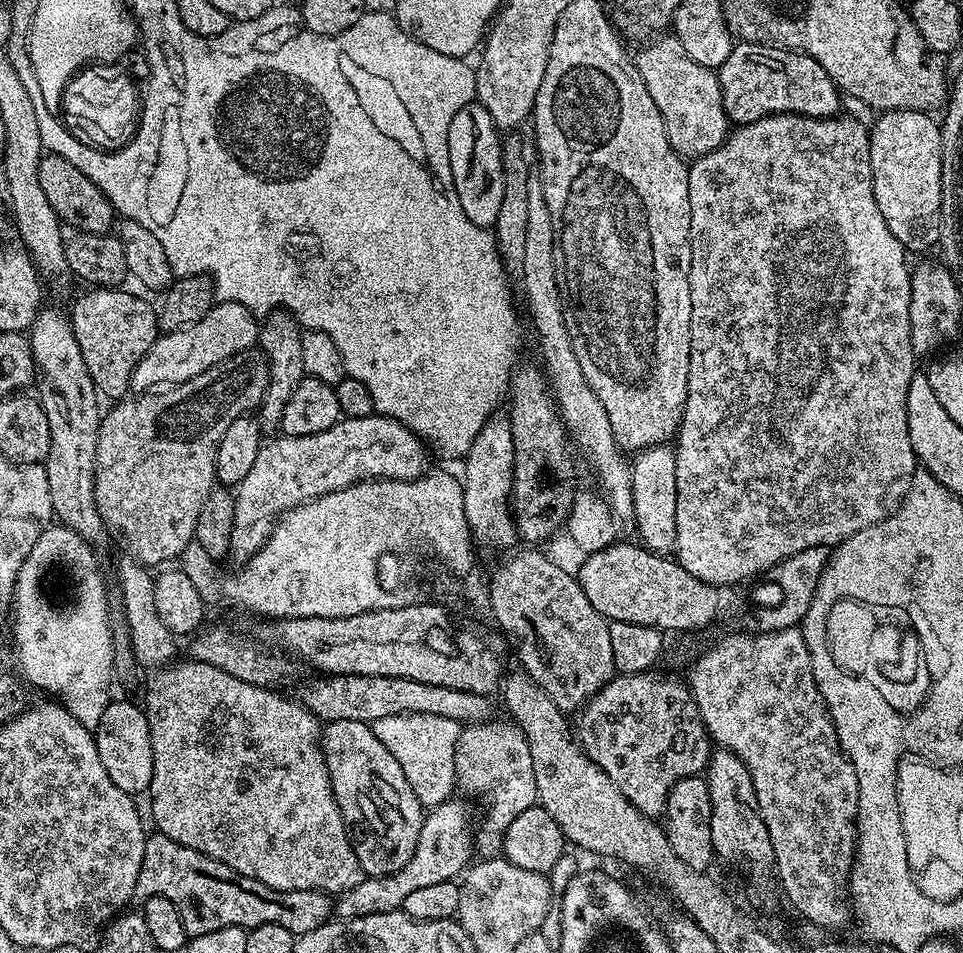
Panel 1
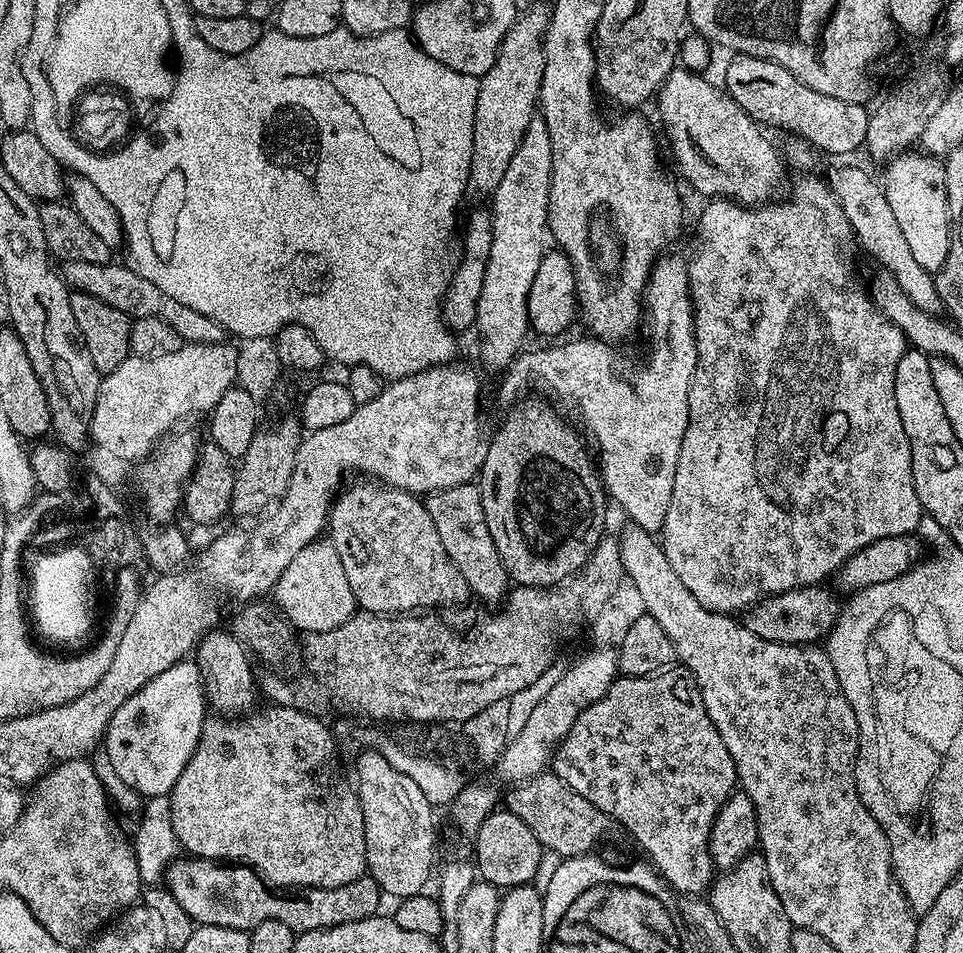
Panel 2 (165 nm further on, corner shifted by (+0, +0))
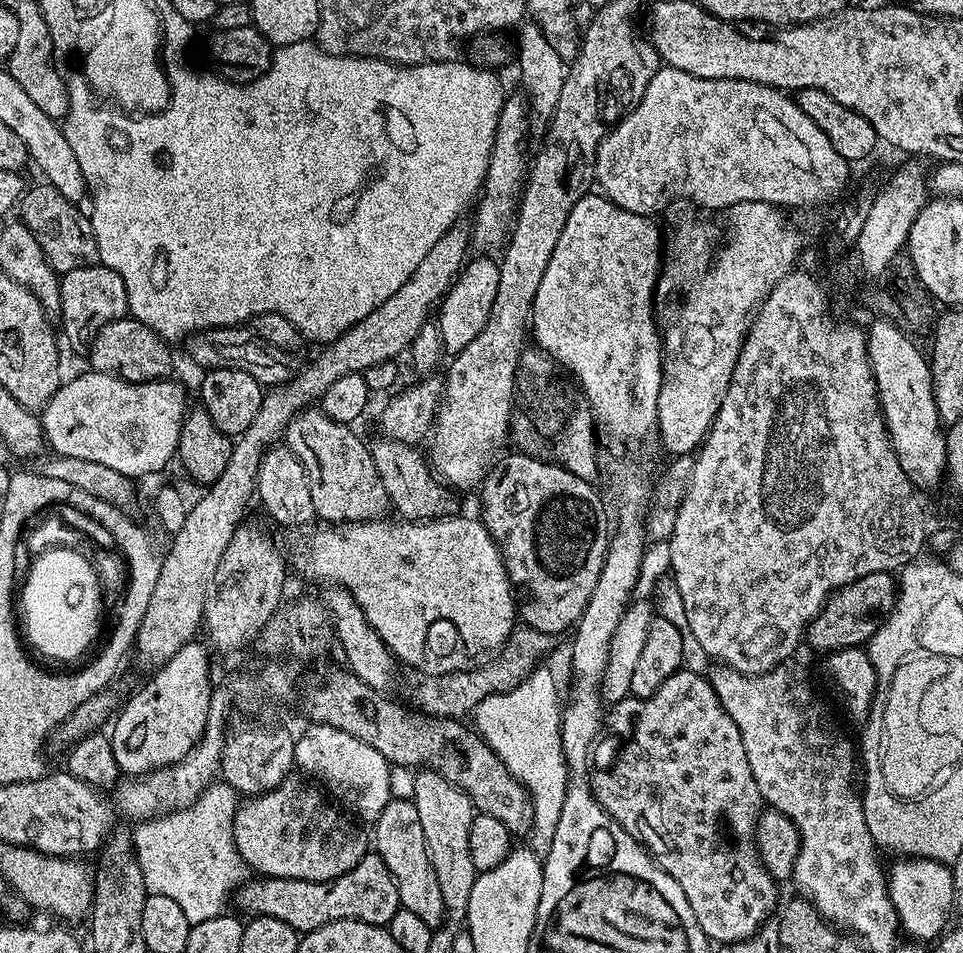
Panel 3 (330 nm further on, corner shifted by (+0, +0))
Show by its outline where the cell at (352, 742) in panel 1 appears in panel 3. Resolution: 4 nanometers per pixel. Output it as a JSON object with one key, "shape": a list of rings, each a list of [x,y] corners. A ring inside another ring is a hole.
{"shape":[[[393,798],[382,810],[382,814],[375,820],[376,840],[374,836],[374,851],[390,866],[390,874],[394,874],[394,882],[398,886],[398,898],[400,906],[412,913],[418,914],[426,926],[434,930],[445,923],[444,903],[442,902],[442,890],[438,888],[438,878],[434,878],[434,866],[430,866],[430,854],[426,850],[426,834],[422,834],[422,818],[418,818],[418,810],[411,800],[397,800]]]}

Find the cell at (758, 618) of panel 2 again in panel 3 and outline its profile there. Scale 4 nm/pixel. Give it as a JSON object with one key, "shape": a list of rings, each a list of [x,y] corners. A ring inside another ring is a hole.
{"shape":[[[875,572],[858,578],[848,587],[839,589],[812,619],[806,633],[806,644],[823,654],[867,645],[892,613],[897,595],[898,580],[891,572]]]}

